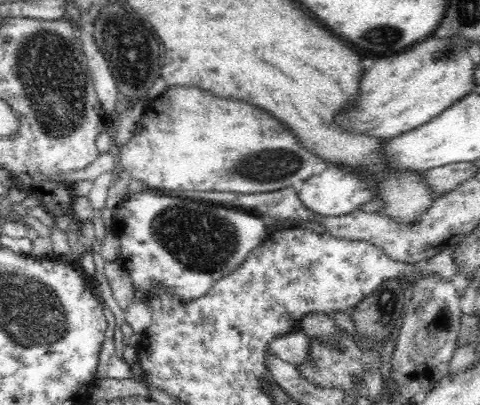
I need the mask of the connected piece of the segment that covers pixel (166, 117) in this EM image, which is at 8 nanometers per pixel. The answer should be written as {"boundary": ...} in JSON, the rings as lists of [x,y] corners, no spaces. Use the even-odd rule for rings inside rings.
{"boundary":[[[177,85],[168,87],[165,93],[162,93],[158,98],[154,98],[150,105],[147,106],[143,117],[137,123],[133,137],[123,145],[120,150],[115,150],[118,157],[118,170],[127,171],[131,174],[131,180],[142,181],[144,185],[155,187],[155,189],[167,189],[167,191],[229,191],[229,193],[239,194],[255,194],[267,193],[271,189],[281,190],[287,187],[293,187],[299,191],[303,188],[305,181],[316,174],[322,173],[328,167],[328,162],[323,161],[321,157],[316,157],[309,149],[301,145],[297,136],[291,133],[289,129],[279,123],[275,117],[271,117],[267,111],[261,111],[245,101],[231,101],[231,99],[223,99],[213,95],[211,92],[203,91],[199,88],[191,86]]]}

